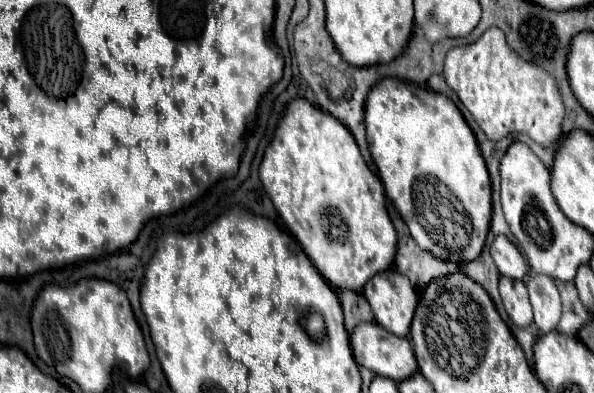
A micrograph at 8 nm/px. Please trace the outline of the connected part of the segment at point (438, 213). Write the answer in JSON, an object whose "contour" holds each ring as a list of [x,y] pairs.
{"contour":[[[384,77],[368,93],[364,123],[370,153],[384,181],[386,195],[402,215],[418,247],[444,261],[466,263],[478,259],[490,229],[492,187],[476,137],[458,107],[444,93],[434,93],[408,81]]]}

